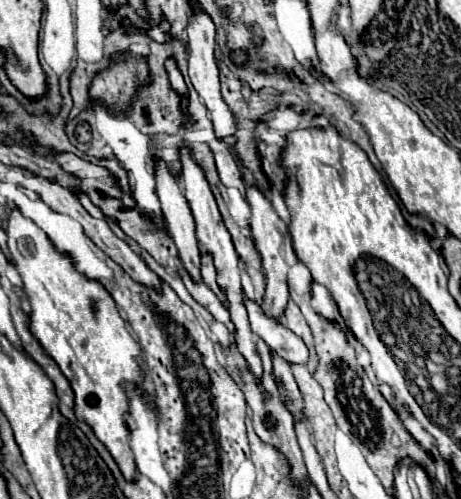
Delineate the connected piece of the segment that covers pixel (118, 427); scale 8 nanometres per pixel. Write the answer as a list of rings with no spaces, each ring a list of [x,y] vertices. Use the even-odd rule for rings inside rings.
[[[11,210],[5,230],[13,262],[23,278],[23,290],[33,308],[29,314],[33,336],[71,382],[77,418],[93,428],[95,436],[117,460],[123,476],[133,480],[137,466],[127,438],[127,396],[121,382],[137,386],[143,380],[137,364],[137,354],[141,352],[137,340],[129,334],[109,292],[97,280],[79,274],[73,268],[71,258],[59,254],[33,220],[25,218],[19,210]]]

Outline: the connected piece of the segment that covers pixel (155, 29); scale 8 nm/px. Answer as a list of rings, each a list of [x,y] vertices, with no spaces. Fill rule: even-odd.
[[[163,20],[161,24],[157,24],[157,26],[151,26],[151,28],[147,30],[147,34],[149,34],[153,40],[157,40],[157,42],[165,42],[165,40],[169,38],[167,30],[169,30],[169,24]]]

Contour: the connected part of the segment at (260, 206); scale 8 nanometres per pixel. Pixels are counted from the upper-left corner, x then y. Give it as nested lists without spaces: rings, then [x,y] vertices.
[[[245,182],[245,198],[251,206],[251,234],[255,240],[255,246],[263,258],[263,268],[267,274],[267,292],[265,292],[265,312],[277,320],[281,320],[285,304],[289,300],[287,290],[287,272],[297,262],[297,256],[291,246],[291,236],[287,232],[287,224],[279,218],[279,214],[273,208],[273,202],[267,198],[263,190],[259,190],[253,182]]]

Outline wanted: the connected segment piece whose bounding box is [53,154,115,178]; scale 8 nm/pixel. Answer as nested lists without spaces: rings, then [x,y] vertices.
[[[55,154],[53,158],[57,164],[61,164],[63,170],[75,174],[77,178],[115,178],[115,174],[109,172],[107,168],[97,166],[89,160],[83,160],[75,154]]]

